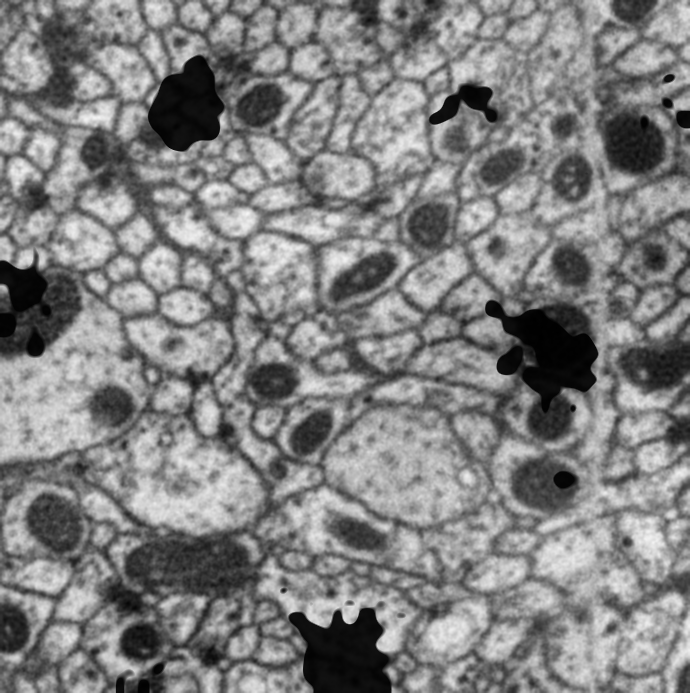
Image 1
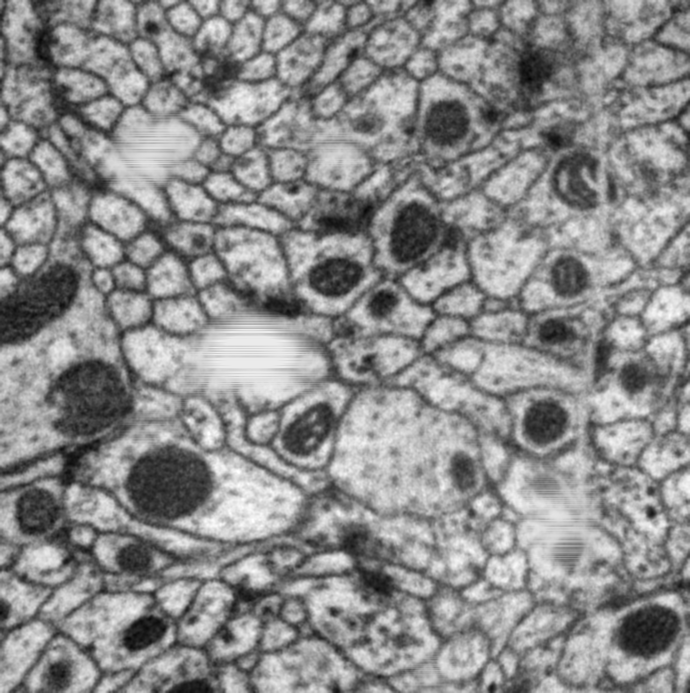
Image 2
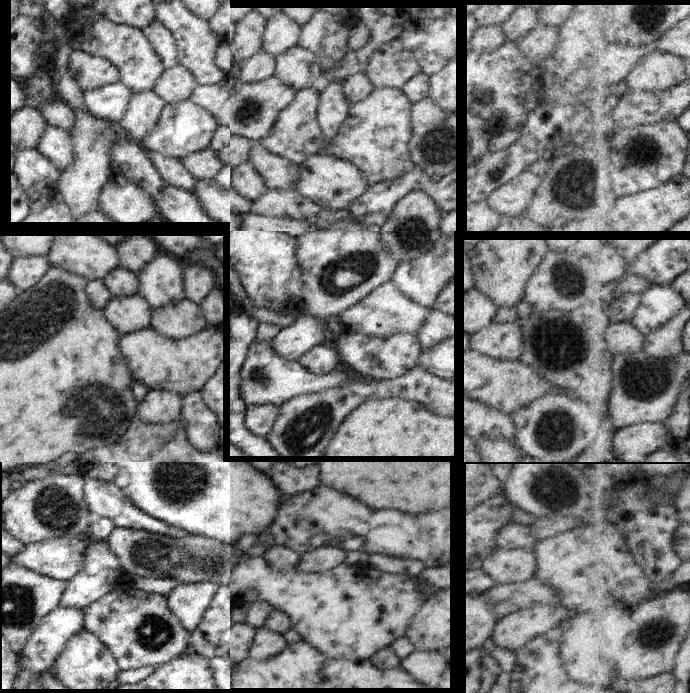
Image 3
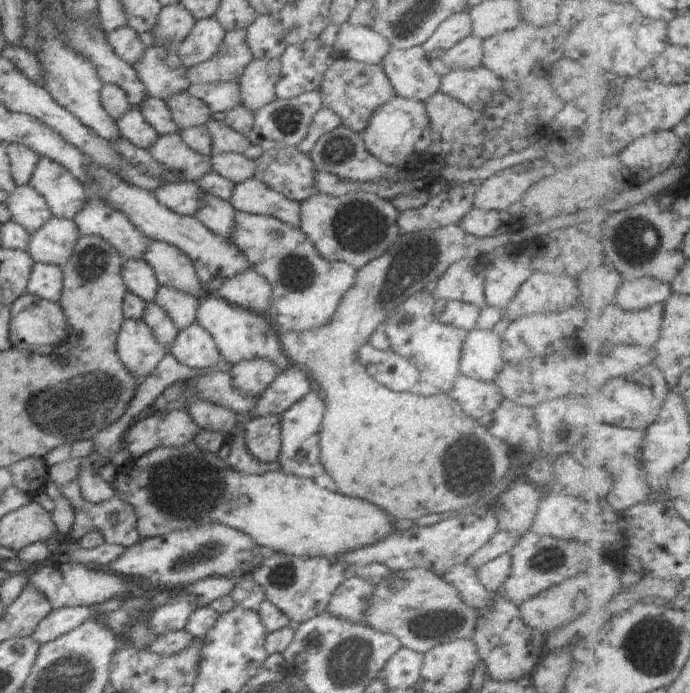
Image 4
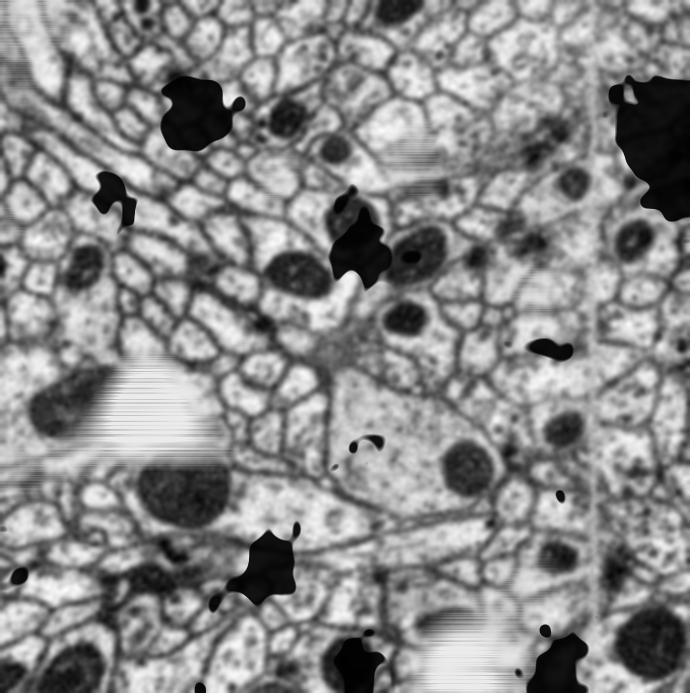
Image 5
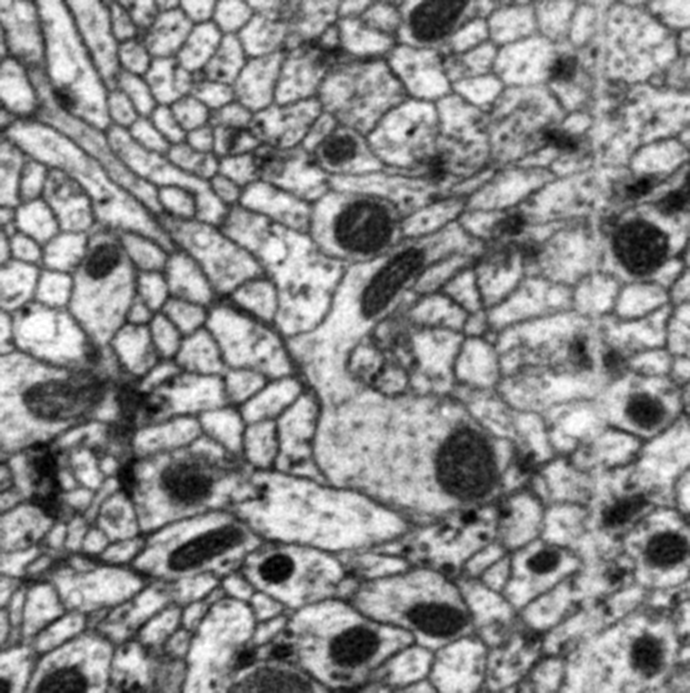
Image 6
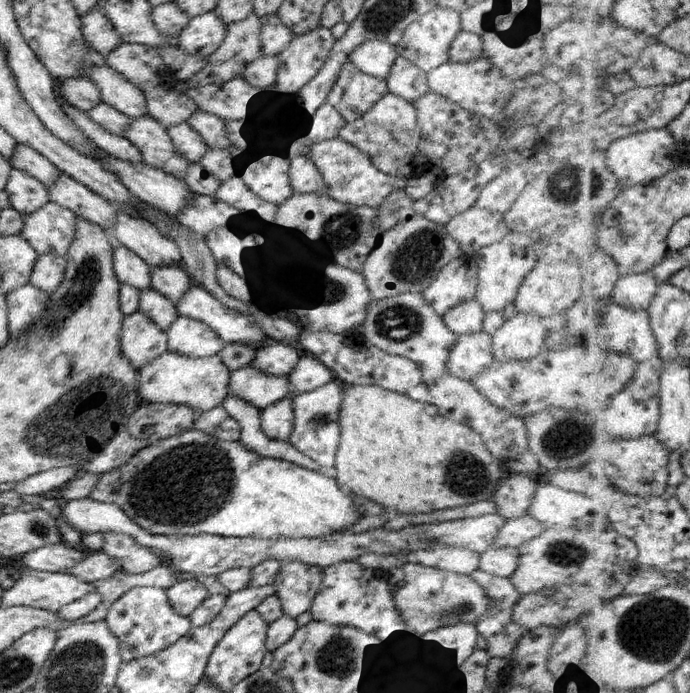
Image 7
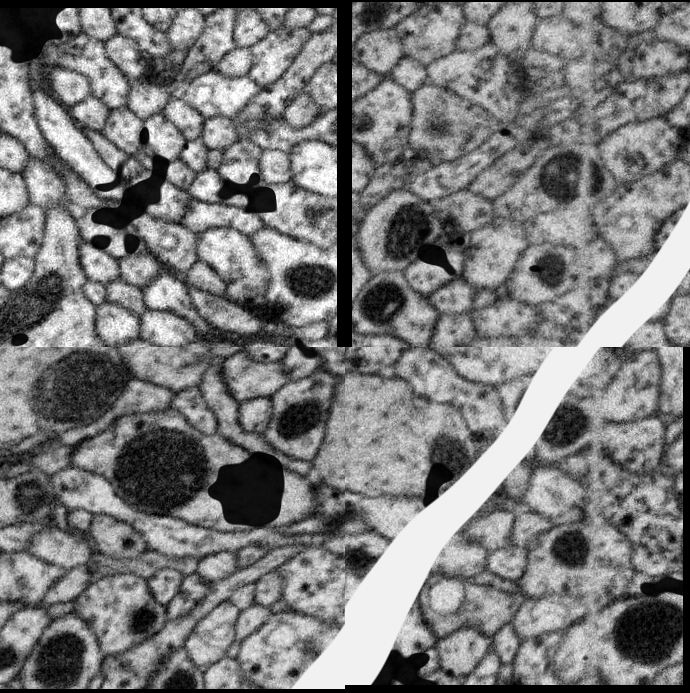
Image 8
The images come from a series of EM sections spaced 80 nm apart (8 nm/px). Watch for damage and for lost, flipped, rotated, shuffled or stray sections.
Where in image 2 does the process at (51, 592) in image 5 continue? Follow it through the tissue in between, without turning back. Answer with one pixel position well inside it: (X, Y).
(4, 603)

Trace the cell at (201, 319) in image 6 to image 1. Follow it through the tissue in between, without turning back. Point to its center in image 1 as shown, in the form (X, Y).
(136, 238)

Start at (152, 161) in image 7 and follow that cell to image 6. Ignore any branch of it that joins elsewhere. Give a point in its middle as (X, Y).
(206, 165)

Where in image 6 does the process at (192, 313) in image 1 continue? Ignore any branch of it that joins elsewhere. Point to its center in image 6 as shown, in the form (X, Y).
(198, 354)

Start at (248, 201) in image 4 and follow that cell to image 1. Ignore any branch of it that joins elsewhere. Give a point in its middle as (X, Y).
(216, 195)

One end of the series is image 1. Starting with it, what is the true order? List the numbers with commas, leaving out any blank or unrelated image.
1, 3, 2, 8, 7, 5, 4, 6

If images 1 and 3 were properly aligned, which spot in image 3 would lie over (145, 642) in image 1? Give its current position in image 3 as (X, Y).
(153, 630)

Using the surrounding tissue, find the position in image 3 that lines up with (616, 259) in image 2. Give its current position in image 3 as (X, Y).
(609, 264)

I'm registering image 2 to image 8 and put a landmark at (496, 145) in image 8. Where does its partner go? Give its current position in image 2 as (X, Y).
(507, 146)

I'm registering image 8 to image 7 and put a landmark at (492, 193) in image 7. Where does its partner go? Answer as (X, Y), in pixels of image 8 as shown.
(487, 180)

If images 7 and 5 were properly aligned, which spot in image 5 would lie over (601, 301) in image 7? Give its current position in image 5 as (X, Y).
(604, 299)

